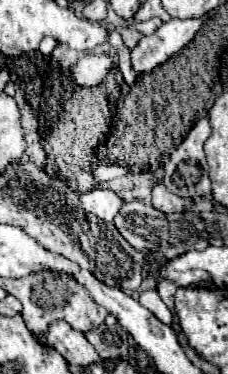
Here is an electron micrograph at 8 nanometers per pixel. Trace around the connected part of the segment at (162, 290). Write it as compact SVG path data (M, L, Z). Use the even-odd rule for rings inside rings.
M159 281L157 283L157 293L159 293L161 299L169 305L169 309L174 311L174 295L177 291L177 287L175 287L175 283L171 283L171 281Z

